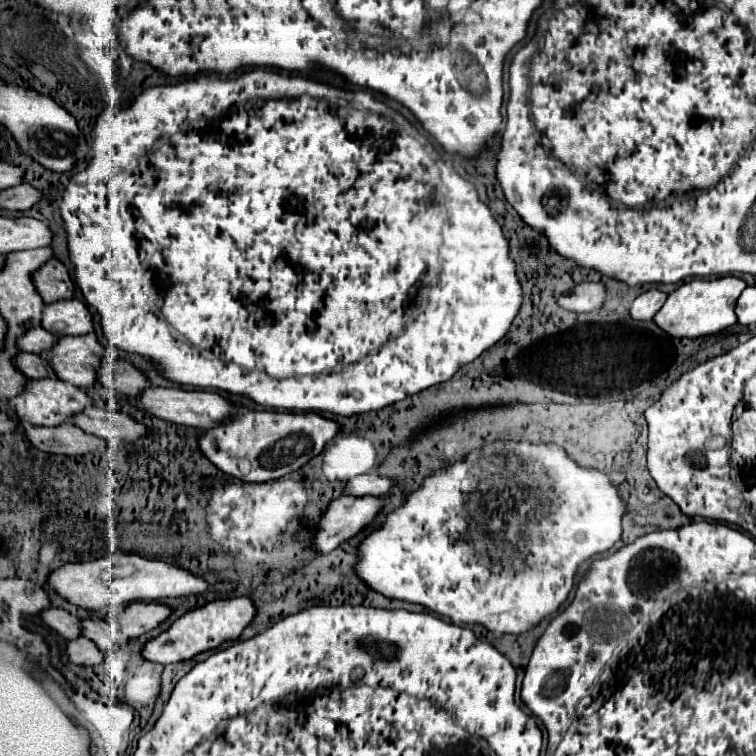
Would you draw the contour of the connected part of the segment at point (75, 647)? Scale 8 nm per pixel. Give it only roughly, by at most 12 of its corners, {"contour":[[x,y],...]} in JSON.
{"contour":[[85,636],[69,642],[69,660],[101,664],[105,654]]}

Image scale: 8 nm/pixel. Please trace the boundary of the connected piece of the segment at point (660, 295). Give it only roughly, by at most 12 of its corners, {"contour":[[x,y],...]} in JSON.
{"contour":[[647,290],[631,306],[633,320],[649,320],[667,294]]}

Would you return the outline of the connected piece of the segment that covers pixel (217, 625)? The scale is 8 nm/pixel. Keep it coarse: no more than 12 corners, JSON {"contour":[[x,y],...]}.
{"contour":[[249,596],[213,600],[143,646],[159,664],[237,640],[257,616]]}

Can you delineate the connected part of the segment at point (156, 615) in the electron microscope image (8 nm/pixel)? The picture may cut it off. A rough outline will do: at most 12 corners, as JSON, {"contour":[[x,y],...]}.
{"contour":[[133,602],[119,614],[129,638],[157,628],[173,610]]}

